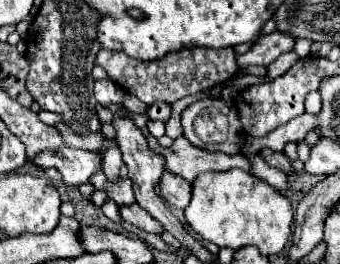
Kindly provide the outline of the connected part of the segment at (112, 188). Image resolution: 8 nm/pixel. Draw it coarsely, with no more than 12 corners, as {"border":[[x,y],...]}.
{"border":[[104,172],[90,182],[118,206],[134,202],[132,182],[128,178],[108,180]]}

